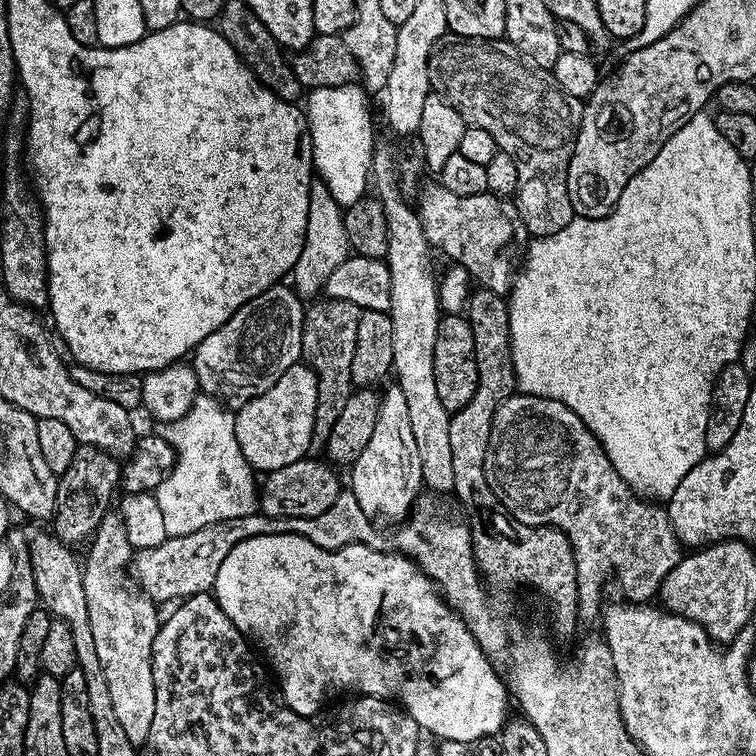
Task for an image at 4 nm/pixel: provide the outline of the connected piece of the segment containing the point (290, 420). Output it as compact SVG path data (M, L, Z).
M298 362L262 394L246 402L235 413L238 446L253 469L267 474L309 455L318 406L318 378L314 369Z

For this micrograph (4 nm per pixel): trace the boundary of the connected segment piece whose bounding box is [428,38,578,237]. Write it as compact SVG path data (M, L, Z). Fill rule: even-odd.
M452 38L447 42L441 42L432 50L432 57L428 63L430 70L430 78L432 79L432 87L439 95L443 96L445 100L449 100L451 104L459 110L464 119L465 125L472 125L474 127L481 127L487 133L492 134L497 142L499 151L510 154L514 158L514 162L518 166L518 186L516 187L516 195L514 197L515 204L520 210L522 222L525 223L527 231L533 237L549 236L550 234L558 234L558 230L562 230L574 218L574 201L568 191L568 167L570 166L570 158L572 151L576 145L576 129L578 127L577 121L572 120L572 108L569 97L565 96L555 83L543 80L541 73L524 55L517 50L511 42L505 38L497 39L495 42L491 40L470 40L467 38Z

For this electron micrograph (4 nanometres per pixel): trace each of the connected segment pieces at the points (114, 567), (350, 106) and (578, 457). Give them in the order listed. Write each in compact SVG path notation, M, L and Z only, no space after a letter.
M109 510L90 537L92 549L88 561L83 561L82 586L85 587L86 607L98 662L105 671L115 717L123 733L135 746L142 746L154 722L154 674L152 673L152 647L162 623L157 605L145 596L130 579L129 565L134 549L126 538L126 526L119 511Z
M359 83L346 86L326 86L314 88L307 93L306 115L310 133L310 164L315 175L334 194L334 202L343 200L358 202L369 191L372 175L372 150L376 147L377 137L372 137L372 112L368 109L369 93Z
M513 394L510 398L506 398L500 403L492 419L492 427L488 429L486 482L490 482L490 490L494 490L494 494L500 499L502 506L506 506L506 510L511 516L517 516L524 524L546 524L548 527L557 528L562 530L562 534L566 534L566 538L570 542L576 558L576 569L578 570L578 606L580 607L581 621L592 620L599 612L601 615L602 604L600 608L600 599L604 596L604 583L612 575L616 575L616 580L620 583L621 590L628 595L625 597L629 601L648 602L659 593L666 574L670 574L680 562L682 545L679 538L674 534L667 511L659 503L636 495L633 488L618 474L618 470L614 470L606 450L600 444L597 436L586 426L586 422L582 422L582 418L578 418L578 414L574 414L574 410L562 406L560 400Z

